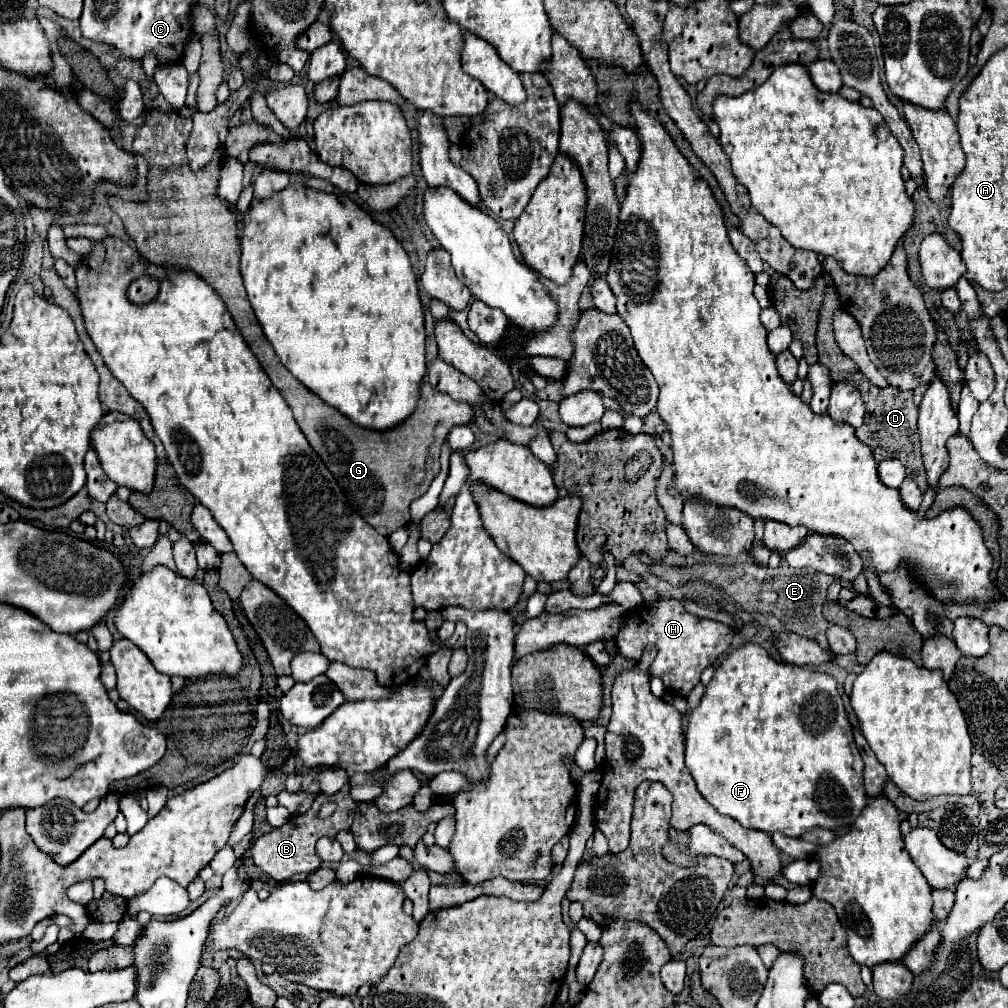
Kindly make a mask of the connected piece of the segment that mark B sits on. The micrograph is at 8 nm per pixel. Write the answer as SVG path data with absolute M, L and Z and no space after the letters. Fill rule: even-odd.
M348 786L342 788L342 792L338 792L334 796L318 794L316 804L308 812L292 816L282 828L274 828L272 832L260 836L254 842L254 846L252 846L252 860L254 860L254 864L262 872L272 876L276 882L288 882L294 874L310 874L310 872L318 870L322 866L322 860L318 858L318 854L314 850L316 840L322 838L322 836L336 836L340 830L348 830L350 824L352 824L352 818L354 818L354 808L356 808L356 802L350 798ZM326 802L334 802L336 810L328 818L318 818L320 806L326 804Z

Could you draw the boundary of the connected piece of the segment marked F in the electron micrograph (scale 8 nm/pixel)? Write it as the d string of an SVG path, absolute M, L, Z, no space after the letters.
M746 644L738 650L734 650L718 668L714 678L710 680L710 684L706 686L706 694L700 702L700 706L696 706L690 716L688 716L688 728L686 728L686 766L690 770L690 774L696 780L696 786L700 790L700 794L724 816L730 816L734 820L738 820L744 828L754 828L754 830L762 830L762 832L782 832L790 838L800 838L802 834L806 834L812 828L828 828L828 830L836 830L836 828L844 828L844 826L852 826L854 820L860 816L860 812L866 808L868 804L868 796L864 790L864 762L862 756L854 744L854 736L852 736L852 726L848 722L842 698L836 690L836 680L828 674L816 672L810 666L792 666L786 662L776 662L768 656L768 652L764 648L760 648L758 644Z

